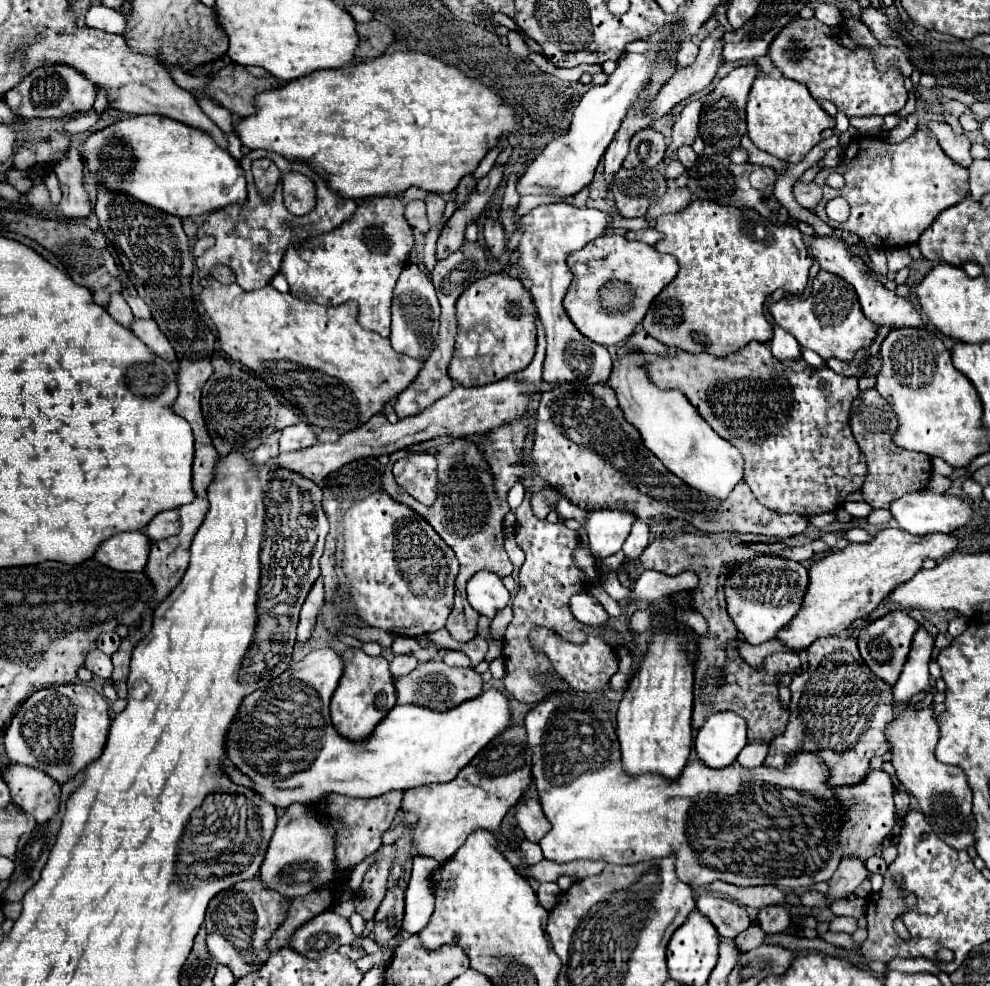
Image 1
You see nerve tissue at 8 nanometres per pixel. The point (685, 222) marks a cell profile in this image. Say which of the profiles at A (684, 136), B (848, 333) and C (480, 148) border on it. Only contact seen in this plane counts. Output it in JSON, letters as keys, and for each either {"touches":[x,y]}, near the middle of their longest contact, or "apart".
{"A":"apart","B":{"touches":[766,311]},"C":"apart"}

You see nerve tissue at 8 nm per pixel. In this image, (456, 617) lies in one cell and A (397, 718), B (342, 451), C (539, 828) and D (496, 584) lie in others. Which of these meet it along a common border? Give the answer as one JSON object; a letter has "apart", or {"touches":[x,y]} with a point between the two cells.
{"A":"apart","B":{"touches":[426,441]},"C":"apart","D":{"touches":[469,580]}}

